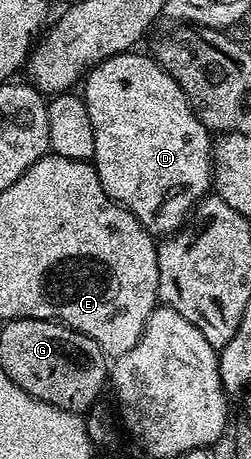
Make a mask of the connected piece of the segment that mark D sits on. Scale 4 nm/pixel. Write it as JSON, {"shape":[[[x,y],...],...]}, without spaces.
{"shape":[[[140,51],[119,53],[110,59],[99,61],[97,65],[93,65],[88,70],[83,78],[82,96],[86,103],[86,111],[90,115],[90,127],[94,127],[94,151],[96,152],[94,164],[98,171],[98,179],[102,183],[106,195],[110,195],[112,201],[122,206],[123,209],[129,209],[138,219],[138,223],[142,223],[142,227],[146,232],[153,235],[171,235],[187,222],[196,204],[209,192],[210,186],[213,184],[214,141],[210,136],[209,129],[197,119],[196,112],[190,107],[182,87],[178,87],[178,83],[174,83],[174,79],[155,59],[151,56],[143,57],[142,54],[136,52]]]}

